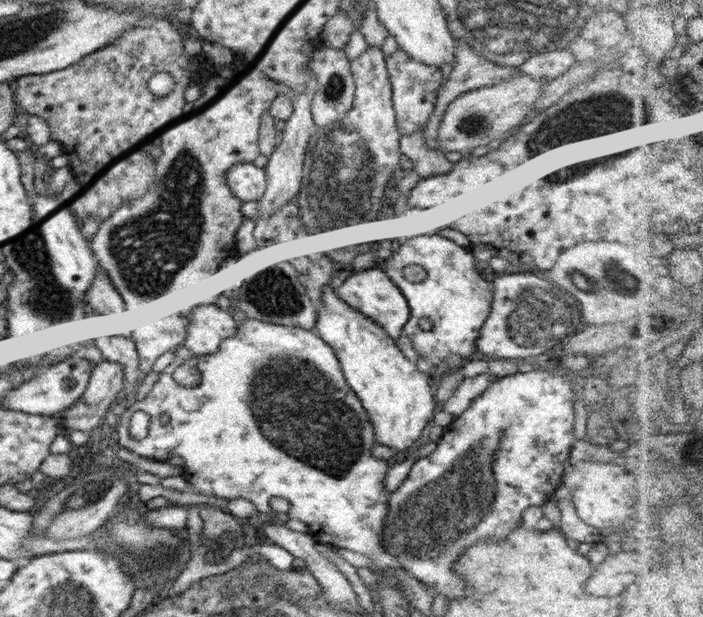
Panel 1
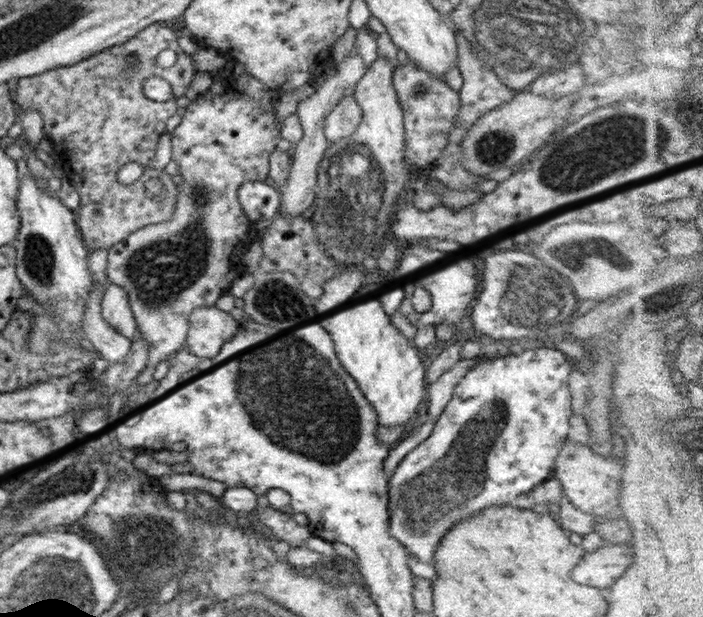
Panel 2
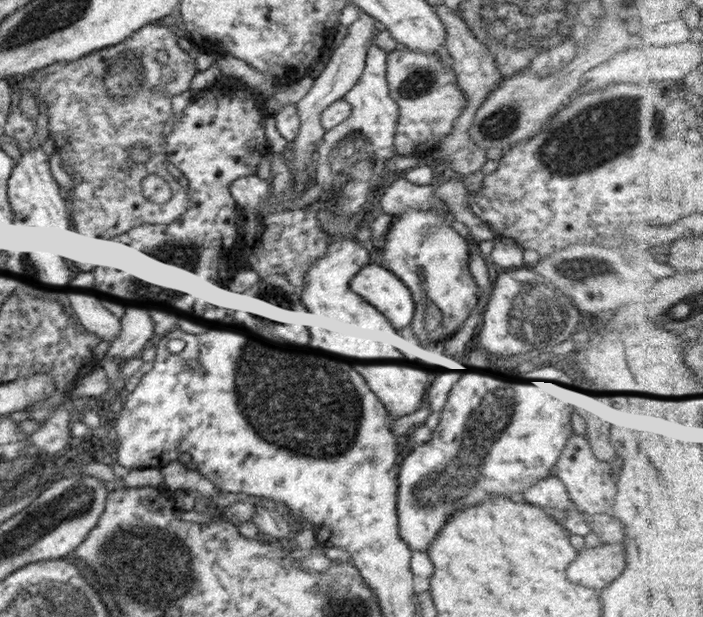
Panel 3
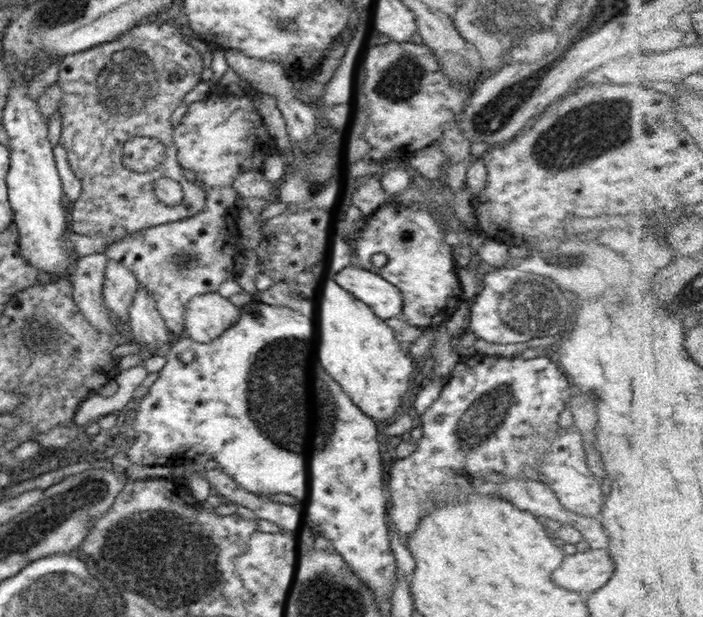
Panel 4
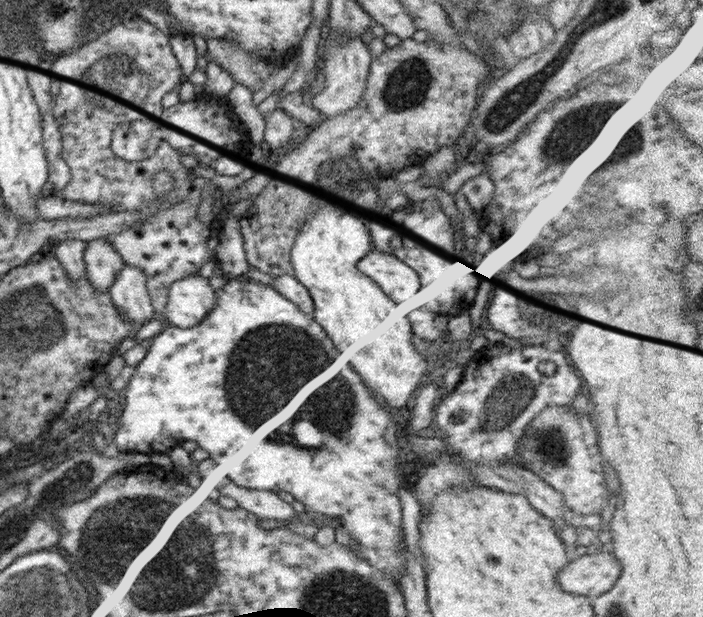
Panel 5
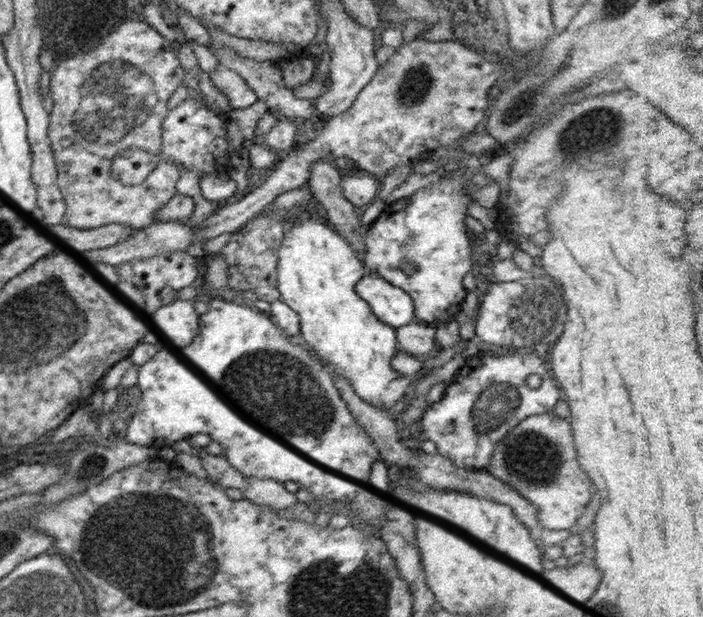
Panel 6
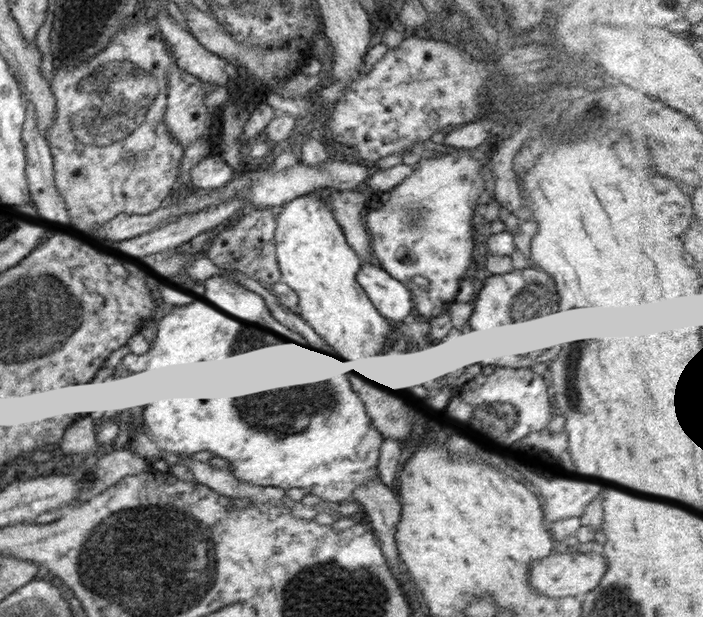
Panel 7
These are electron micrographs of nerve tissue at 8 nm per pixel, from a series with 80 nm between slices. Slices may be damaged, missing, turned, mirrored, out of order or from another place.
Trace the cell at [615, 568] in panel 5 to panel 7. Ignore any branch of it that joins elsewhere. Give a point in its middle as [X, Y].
[562, 576]

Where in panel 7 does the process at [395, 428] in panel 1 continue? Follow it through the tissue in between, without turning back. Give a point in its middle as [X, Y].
[312, 254]

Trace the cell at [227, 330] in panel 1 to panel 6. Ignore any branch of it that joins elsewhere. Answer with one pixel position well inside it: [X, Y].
[173, 326]

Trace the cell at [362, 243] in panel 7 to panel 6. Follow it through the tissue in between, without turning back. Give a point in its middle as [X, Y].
[324, 181]

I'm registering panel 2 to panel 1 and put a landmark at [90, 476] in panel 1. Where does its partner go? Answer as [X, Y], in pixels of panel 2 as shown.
[83, 457]

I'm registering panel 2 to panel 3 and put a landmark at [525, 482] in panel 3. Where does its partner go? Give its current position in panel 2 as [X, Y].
[521, 483]

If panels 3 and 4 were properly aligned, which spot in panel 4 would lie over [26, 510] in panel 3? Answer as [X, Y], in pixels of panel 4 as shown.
[40, 502]

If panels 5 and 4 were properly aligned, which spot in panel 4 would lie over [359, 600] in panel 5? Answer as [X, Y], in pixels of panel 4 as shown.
[339, 595]

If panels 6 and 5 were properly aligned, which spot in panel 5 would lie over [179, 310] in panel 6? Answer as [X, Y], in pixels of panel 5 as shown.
[188, 285]

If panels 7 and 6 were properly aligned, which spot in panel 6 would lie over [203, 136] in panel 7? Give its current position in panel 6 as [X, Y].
[203, 148]

